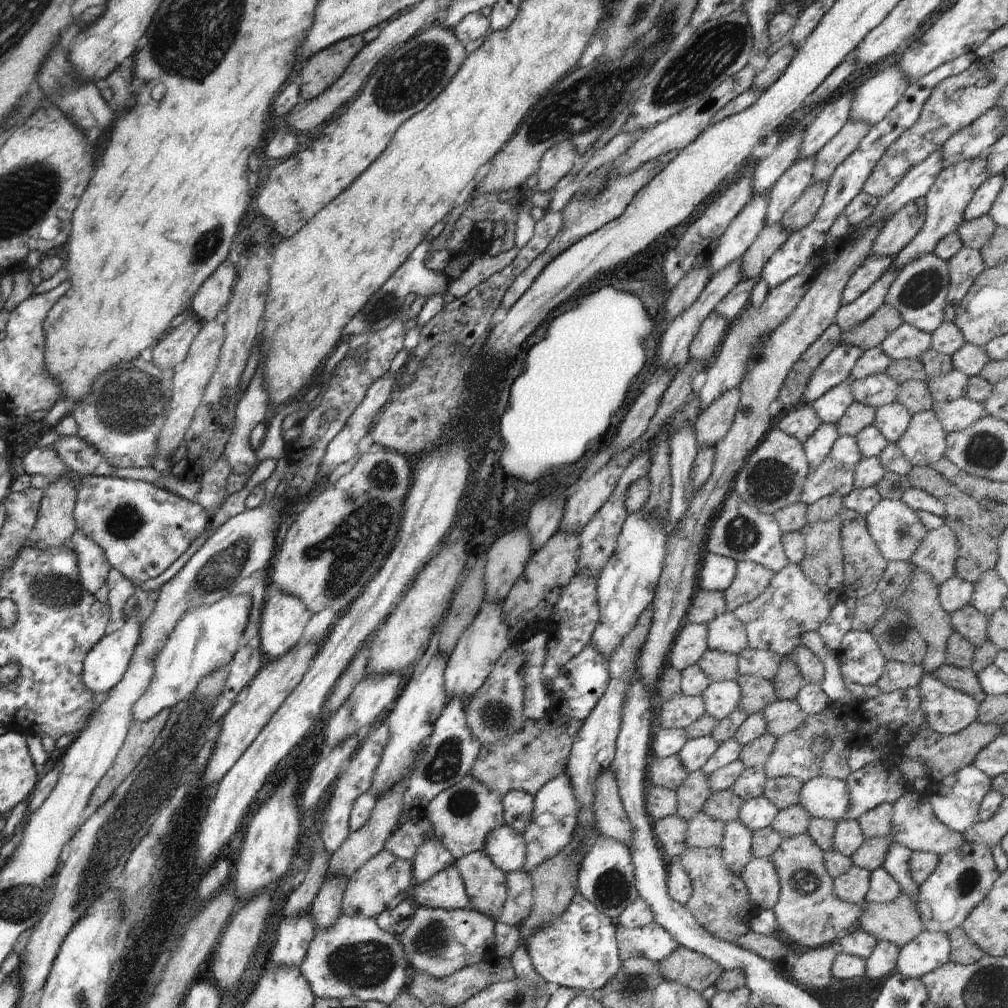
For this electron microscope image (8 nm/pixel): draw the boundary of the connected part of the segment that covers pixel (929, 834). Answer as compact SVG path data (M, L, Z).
M908 789L894 804L891 817L891 838L894 843L904 846L911 852L936 854L939 858L949 851L957 850L965 842L962 833L952 831L934 815L927 793Z

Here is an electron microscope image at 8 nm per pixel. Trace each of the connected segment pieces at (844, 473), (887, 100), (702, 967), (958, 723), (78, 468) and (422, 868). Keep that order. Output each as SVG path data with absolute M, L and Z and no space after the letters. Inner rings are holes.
M840 435L821 466L810 468L801 503L808 506L831 495L850 495L855 469L862 458L856 438Z
M899 64L884 68L854 92L849 120L875 126L898 105L907 86Z
M682 946L660 963L660 967L668 981L680 982L700 994L716 985L723 974L723 969L713 959Z
M928 673L918 686L929 729L942 735L959 734L978 719L979 703L960 690L946 687Z
M62 436L53 444L55 452L72 471L78 475L109 477L115 476L116 468L78 436Z
M431 833L417 849L417 854L412 862L414 882L418 884L427 882L442 870L454 866L456 859L448 848Z

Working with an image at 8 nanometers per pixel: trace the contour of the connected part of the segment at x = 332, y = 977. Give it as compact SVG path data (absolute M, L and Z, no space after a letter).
M342 914L329 930L316 935L298 968L311 984L315 998L341 1000L355 997L362 1001L379 1001L388 1006L401 991L407 989L411 979L399 938L382 931L374 917L363 915Z

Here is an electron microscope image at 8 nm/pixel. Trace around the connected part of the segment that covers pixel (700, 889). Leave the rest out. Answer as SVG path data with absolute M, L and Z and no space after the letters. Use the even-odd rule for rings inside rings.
M687 848L678 857L684 871L689 875L692 882L693 894L686 902L685 908L689 914L709 934L727 942L735 942L737 937L746 935L751 931L749 920L751 916L752 900L747 887L741 880L740 875L732 873L724 863L723 851L718 848Z

